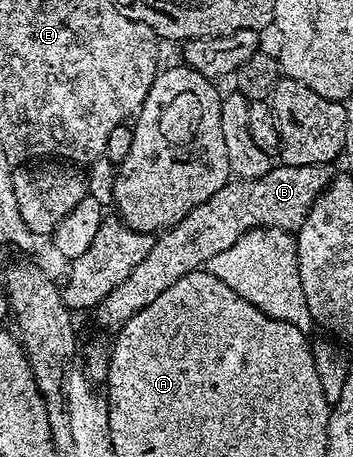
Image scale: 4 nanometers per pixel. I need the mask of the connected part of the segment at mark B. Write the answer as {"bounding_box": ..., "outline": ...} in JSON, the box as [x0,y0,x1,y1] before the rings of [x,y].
{"bounding_box":[102,163,333,331],"outline":[[[280,163],[271,166],[269,172],[255,180],[233,178],[227,181],[212,195],[212,199],[204,199],[204,203],[188,211],[182,221],[157,234],[152,251],[148,251],[140,267],[136,267],[136,271],[132,271],[120,287],[102,300],[103,323],[111,331],[121,329],[122,324],[136,311],[144,311],[156,295],[164,295],[176,279],[184,279],[184,275],[209,266],[212,258],[234,246],[248,230],[271,228],[295,232],[333,176],[331,166]]]}

